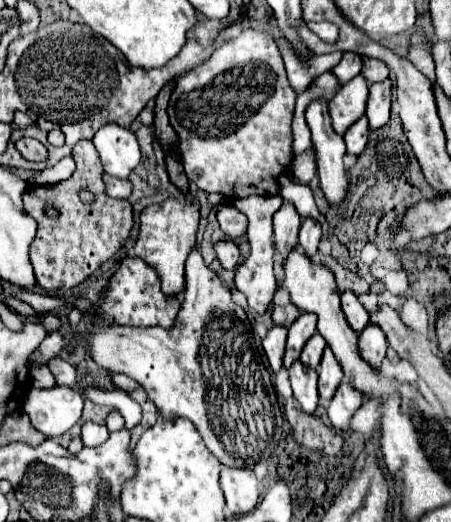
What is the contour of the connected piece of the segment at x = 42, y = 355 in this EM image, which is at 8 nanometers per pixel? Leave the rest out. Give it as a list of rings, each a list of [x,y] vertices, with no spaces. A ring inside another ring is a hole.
[[[53,331],[51,335],[45,337],[45,341],[41,343],[41,347],[33,353],[31,361],[39,361],[39,363],[47,363],[47,359],[51,359],[53,355],[57,355],[57,351],[63,347],[63,333],[61,331]]]

